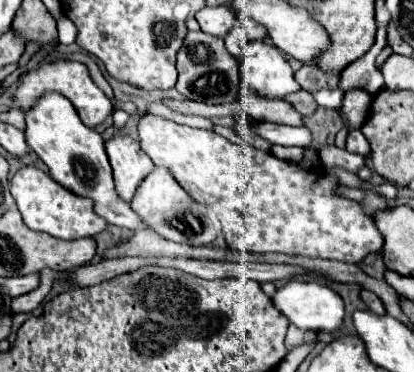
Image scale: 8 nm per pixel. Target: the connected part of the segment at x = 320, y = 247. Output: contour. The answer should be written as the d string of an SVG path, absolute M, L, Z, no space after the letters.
M145 113L139 119L137 133L141 149L151 157L151 161L159 167L171 169L175 181L179 181L179 185L185 189L185 193L191 195L191 199L213 209L223 225L223 237L229 249L245 253L283 253L291 257L301 255L315 259L335 259L345 263L359 263L367 253L383 249L385 241L375 225L373 215L367 215L361 203L341 197L337 193L341 183L331 173L331 169L347 169L349 173L357 173L365 165L365 157L359 157L335 145L323 145L319 147L321 165L305 171L299 167L299 163L277 159L273 153L259 151L249 145L237 145L213 131L179 125L153 113Z

